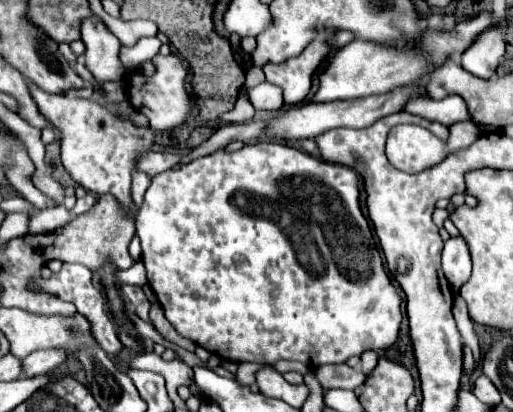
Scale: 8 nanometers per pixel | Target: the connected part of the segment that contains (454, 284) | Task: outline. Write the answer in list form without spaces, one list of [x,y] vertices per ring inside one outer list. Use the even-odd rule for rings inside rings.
[[[450,237],[444,243],[444,251],[442,251],[442,269],[444,275],[454,291],[458,293],[458,287],[462,283],[466,283],[466,279],[470,277],[470,249],[466,245],[464,237]]]

